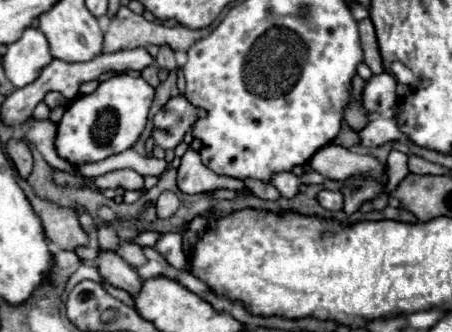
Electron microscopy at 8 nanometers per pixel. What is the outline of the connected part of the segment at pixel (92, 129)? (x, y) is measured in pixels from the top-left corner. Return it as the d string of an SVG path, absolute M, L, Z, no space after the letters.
M121 74L121 76L113 76L105 82L101 82L99 88L93 94L77 96L67 106L63 118L57 126L55 148L57 148L59 156L69 160L75 166L81 166L81 164L87 164L87 162L101 162L101 160L105 160L113 154L129 150L137 142L139 134L143 132L143 128L147 124L147 114L149 114L149 108L151 108L151 102L153 102L153 94L155 94L155 90L143 78L131 78L127 74Z

